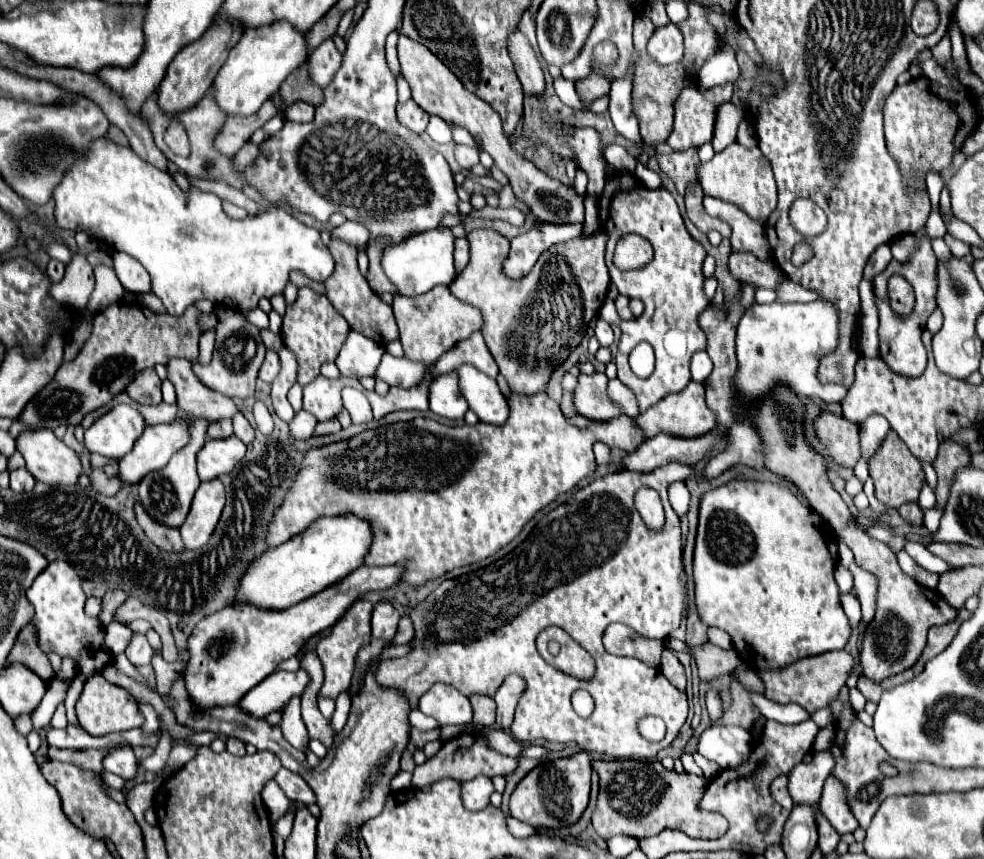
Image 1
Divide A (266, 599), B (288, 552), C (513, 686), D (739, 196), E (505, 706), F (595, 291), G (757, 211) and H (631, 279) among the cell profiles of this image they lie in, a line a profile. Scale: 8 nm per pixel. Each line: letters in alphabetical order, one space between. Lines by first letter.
A B
C E
D G
F
H

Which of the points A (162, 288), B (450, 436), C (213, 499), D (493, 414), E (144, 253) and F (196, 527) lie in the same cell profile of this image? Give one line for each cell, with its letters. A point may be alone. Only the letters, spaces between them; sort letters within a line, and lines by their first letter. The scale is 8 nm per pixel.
A E
B
C F
D

